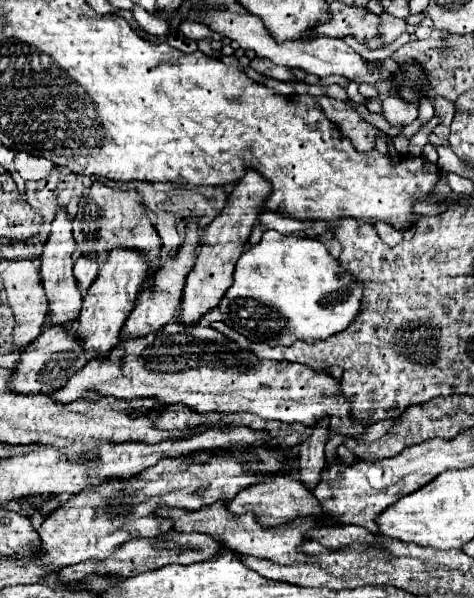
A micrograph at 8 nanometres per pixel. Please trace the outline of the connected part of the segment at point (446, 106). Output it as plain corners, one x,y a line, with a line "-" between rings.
436,96
436,98
434,98
434,110
436,110
436,114
440,116
440,124
450,126
450,122
452,122
452,118
454,118
454,114
456,114
454,104
452,104
450,100
442,98
442,96

